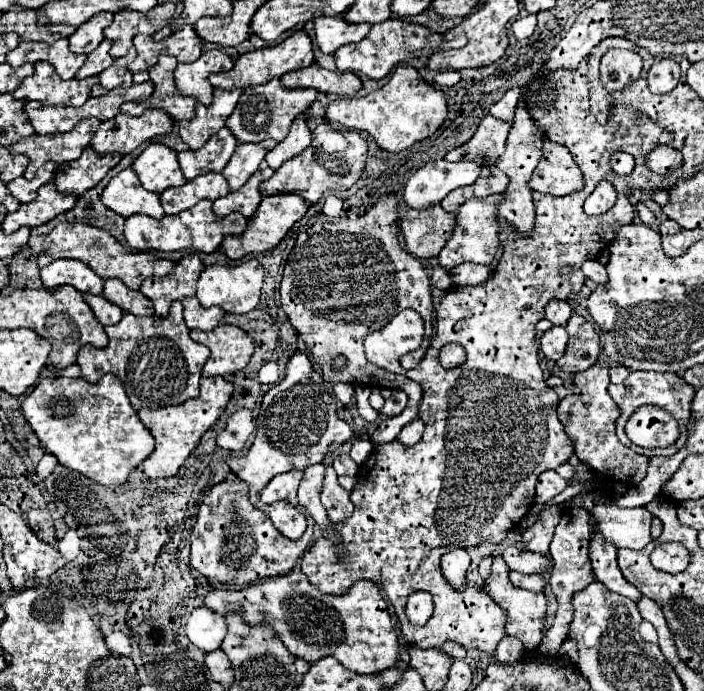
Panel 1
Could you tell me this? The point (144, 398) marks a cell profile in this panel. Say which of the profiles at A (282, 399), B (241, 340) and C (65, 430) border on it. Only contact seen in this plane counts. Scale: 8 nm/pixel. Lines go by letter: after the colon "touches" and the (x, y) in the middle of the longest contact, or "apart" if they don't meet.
A: apart
B: touches (201, 344)
C: touches (121, 384)

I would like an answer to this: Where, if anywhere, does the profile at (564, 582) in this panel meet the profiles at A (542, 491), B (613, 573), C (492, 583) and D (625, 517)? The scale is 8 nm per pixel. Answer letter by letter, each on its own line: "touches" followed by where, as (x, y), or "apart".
A: apart
B: touches (589, 557)
C: touches (541, 640)
D: touches (591, 521)

